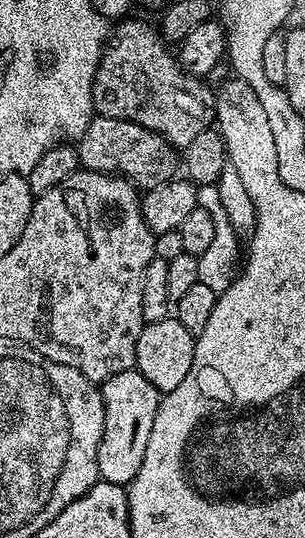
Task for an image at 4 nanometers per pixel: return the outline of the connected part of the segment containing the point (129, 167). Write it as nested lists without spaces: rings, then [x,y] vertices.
[[[95,116],[77,139],[76,152],[81,168],[90,169],[93,173],[121,174],[142,191],[175,180],[177,173],[174,172],[180,169],[180,157],[174,146],[160,134],[124,119]]]

